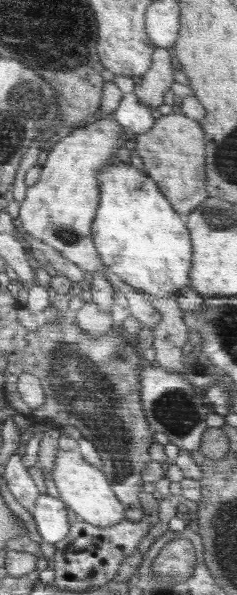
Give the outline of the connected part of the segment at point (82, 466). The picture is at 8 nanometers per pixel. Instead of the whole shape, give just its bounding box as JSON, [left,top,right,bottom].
[53,450,127,527]

